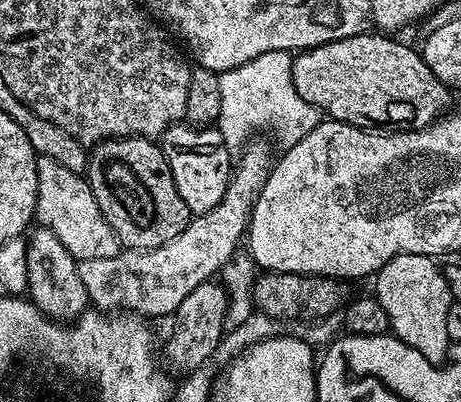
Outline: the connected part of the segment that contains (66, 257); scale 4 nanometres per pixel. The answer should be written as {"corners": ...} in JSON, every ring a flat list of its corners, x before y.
{"corners":[[39,225,25,239,28,252,28,298,40,312,55,320,73,320,85,314,91,305,84,280,78,271,78,259,56,240,56,232]]}

